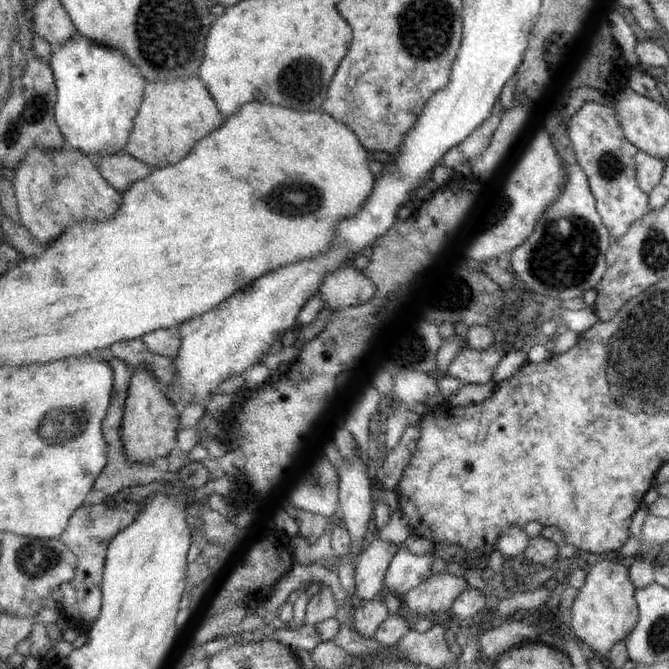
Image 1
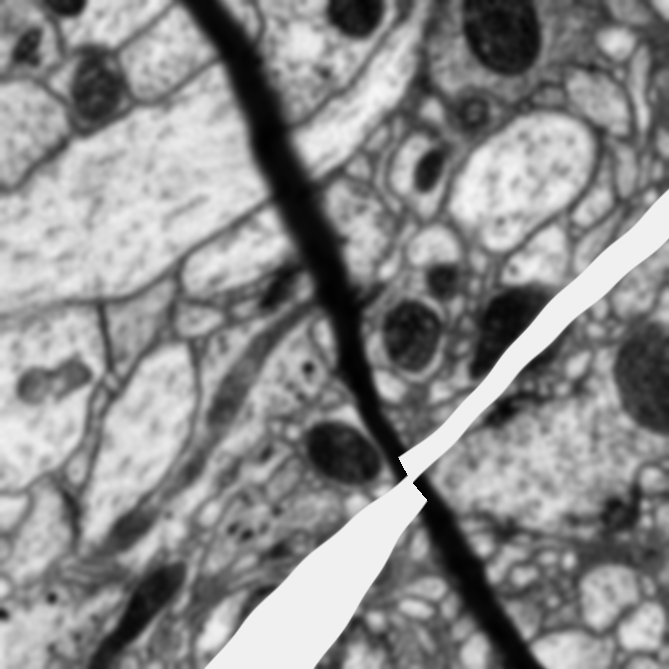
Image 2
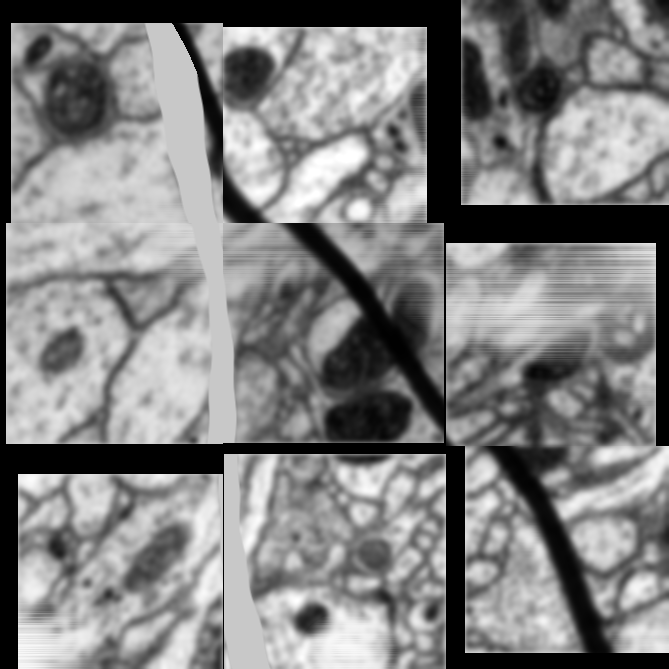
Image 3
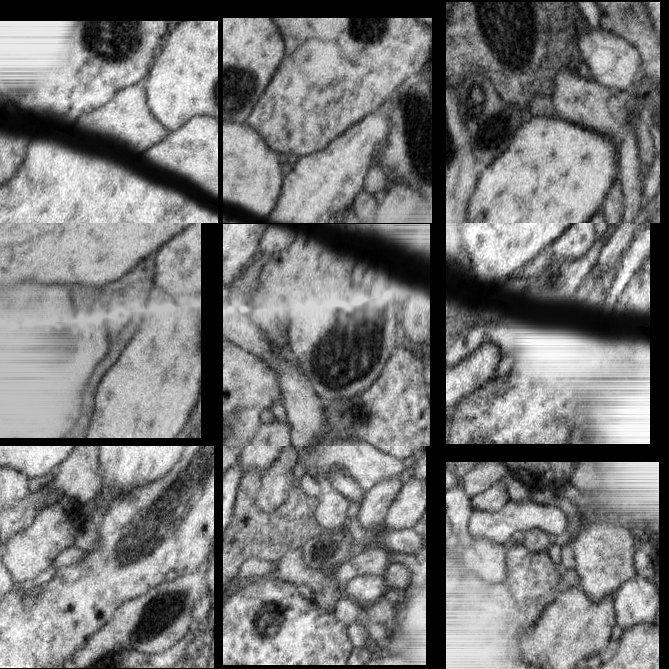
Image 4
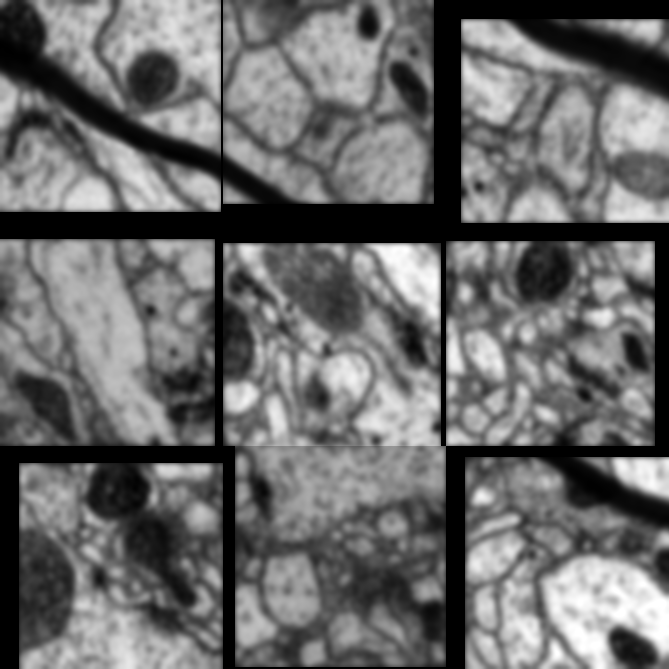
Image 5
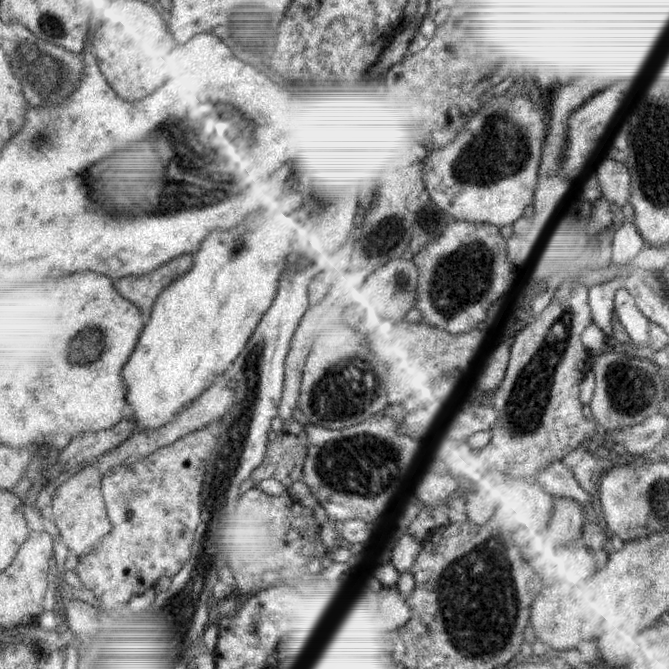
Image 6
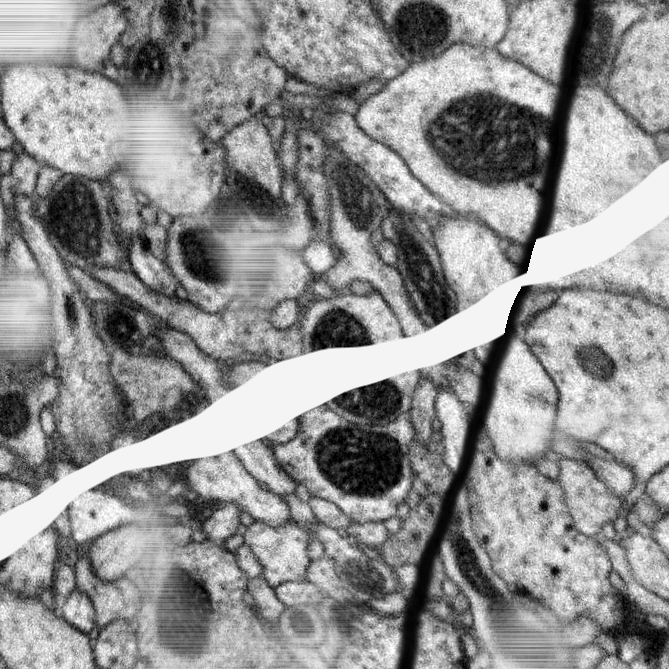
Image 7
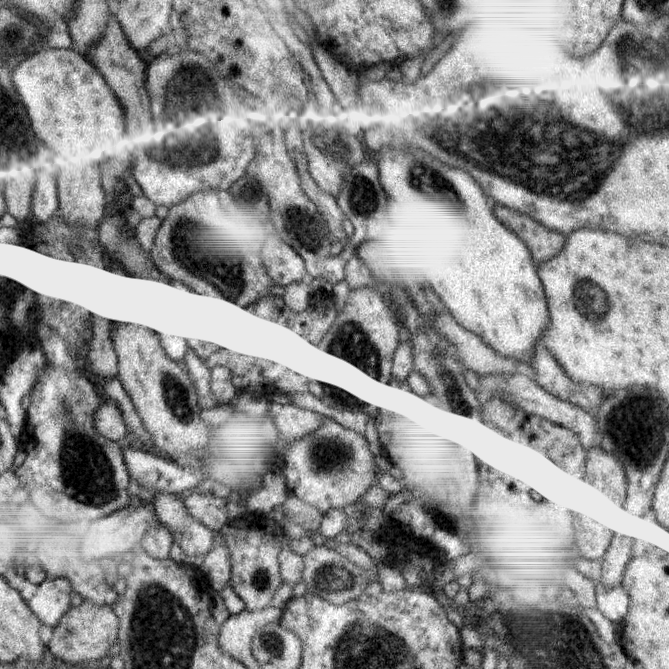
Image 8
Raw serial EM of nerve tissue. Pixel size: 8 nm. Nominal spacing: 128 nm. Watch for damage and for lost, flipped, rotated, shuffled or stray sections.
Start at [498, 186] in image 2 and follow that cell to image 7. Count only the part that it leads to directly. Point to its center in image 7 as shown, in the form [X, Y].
[78, 123]

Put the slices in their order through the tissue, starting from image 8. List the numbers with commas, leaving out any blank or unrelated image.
8, 6, 7, 3, 4, 2, 5, 1

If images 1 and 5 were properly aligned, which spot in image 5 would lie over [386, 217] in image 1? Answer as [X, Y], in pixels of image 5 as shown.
[97, 164]

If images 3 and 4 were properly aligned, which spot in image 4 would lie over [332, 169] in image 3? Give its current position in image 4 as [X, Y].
[316, 181]

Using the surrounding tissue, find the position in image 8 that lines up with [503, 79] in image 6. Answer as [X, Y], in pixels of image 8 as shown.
[191, 63]

